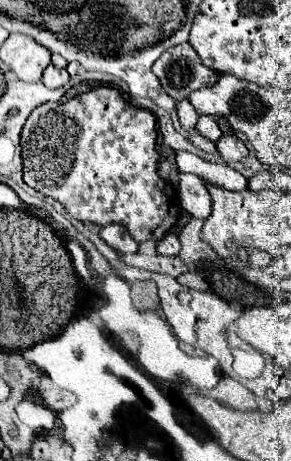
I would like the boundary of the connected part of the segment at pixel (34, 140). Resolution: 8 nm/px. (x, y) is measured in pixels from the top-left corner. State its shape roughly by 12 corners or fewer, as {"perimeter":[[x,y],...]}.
{"perimeter":[[99,85],[21,129],[23,181],[137,243],[177,221],[155,117]]}

